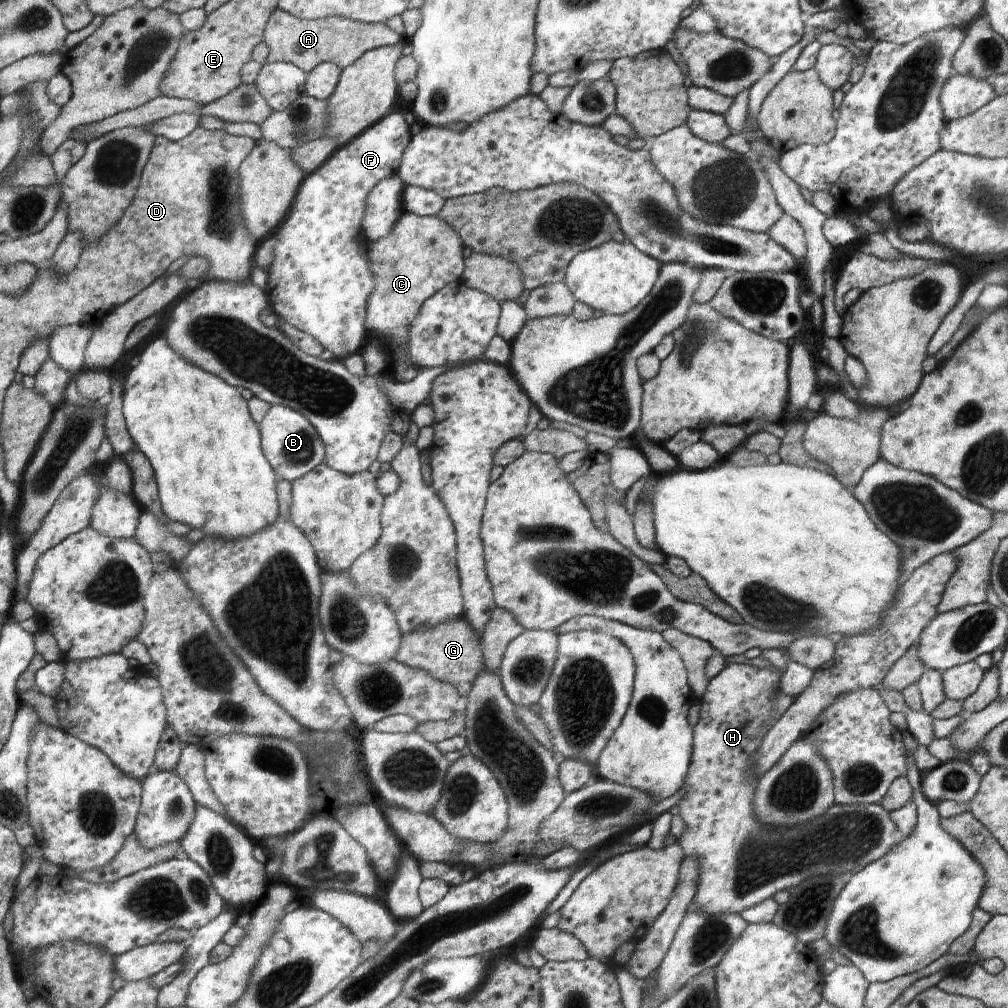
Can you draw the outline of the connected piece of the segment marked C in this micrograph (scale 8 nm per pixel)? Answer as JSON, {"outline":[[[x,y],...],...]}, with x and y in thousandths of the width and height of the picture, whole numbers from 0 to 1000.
{"outline":[[[406,210],[397,215],[389,232],[362,241],[367,268],[373,276],[373,286],[363,304],[362,321],[369,336],[377,335],[385,343],[386,372],[391,379],[407,379],[421,367],[404,350],[406,325],[427,294],[446,281],[458,278],[461,270],[459,243],[453,228],[437,213],[418,215]]]}

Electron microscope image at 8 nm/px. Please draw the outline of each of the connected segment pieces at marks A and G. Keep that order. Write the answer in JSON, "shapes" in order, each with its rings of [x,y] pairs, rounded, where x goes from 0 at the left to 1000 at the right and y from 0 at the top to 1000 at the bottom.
{"shapes":[[[[274,7],[266,18],[260,41],[267,48],[264,63],[284,61],[306,73],[323,61],[330,62],[341,69],[346,63],[353,63],[363,51],[391,46],[399,40],[401,36],[393,34],[384,23],[360,23],[343,17],[297,19]]],[[[458,610],[445,618],[419,622],[398,633],[398,643],[392,653],[399,659],[425,666],[435,675],[448,678],[462,692],[480,663],[480,645],[476,634],[469,630],[464,613]]]]}

